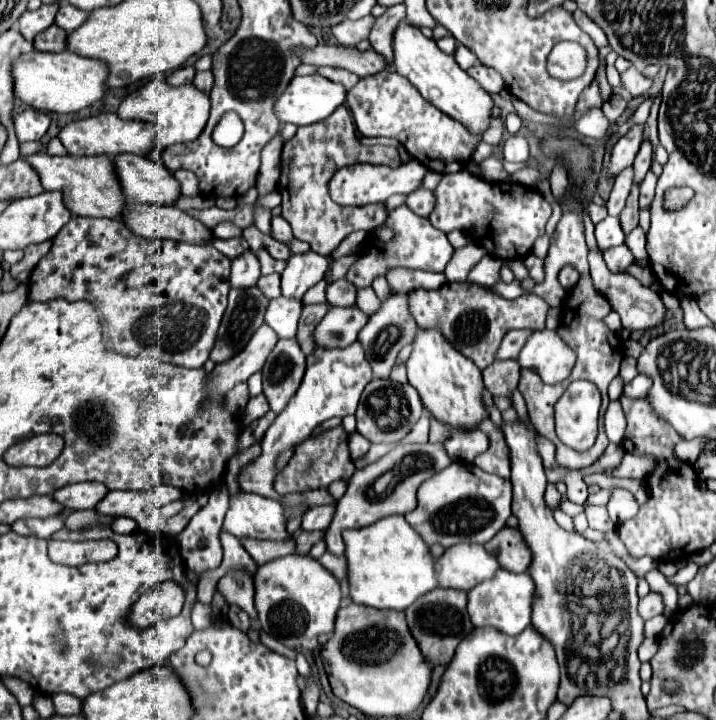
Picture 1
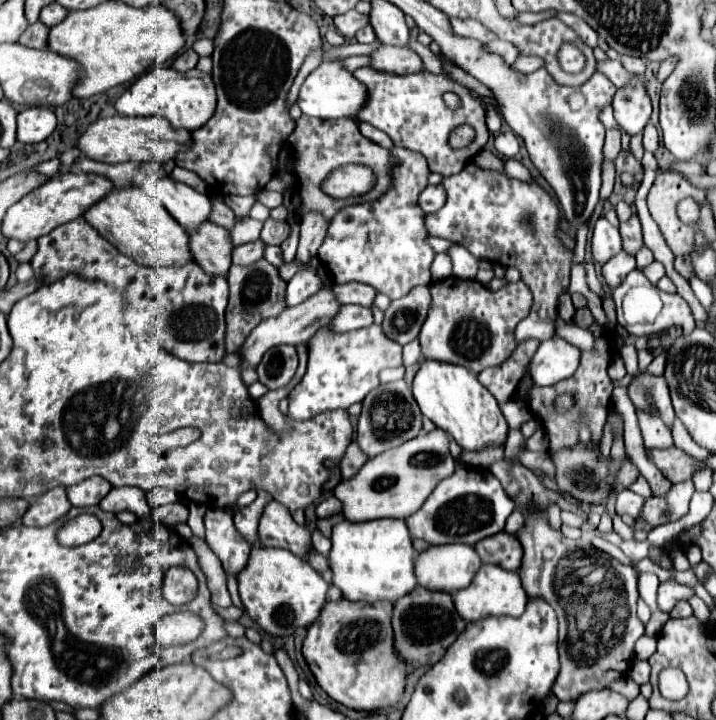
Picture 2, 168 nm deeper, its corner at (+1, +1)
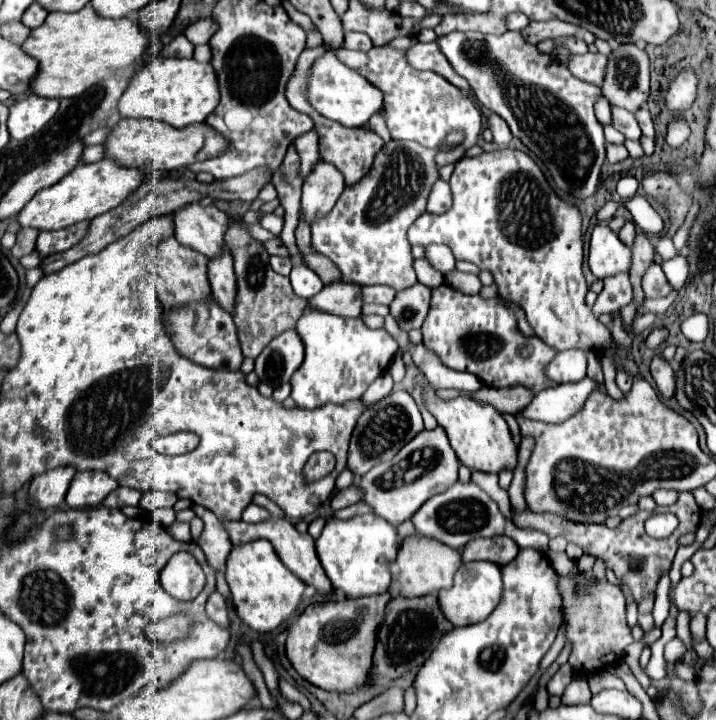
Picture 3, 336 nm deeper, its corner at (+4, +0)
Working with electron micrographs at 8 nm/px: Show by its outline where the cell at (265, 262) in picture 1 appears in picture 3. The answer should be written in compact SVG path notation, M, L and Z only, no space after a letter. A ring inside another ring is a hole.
M315 128L305 132L303 136L299 136L295 140L295 146L301 156L301 176L305 178L311 172L313 164L317 164L317 160L319 160L319 134L315 132Z

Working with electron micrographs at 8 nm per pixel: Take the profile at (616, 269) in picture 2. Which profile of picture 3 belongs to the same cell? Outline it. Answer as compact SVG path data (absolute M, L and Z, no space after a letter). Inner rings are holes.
M617 274L611 278L605 278L605 288L597 296L597 302L593 306L593 316L601 314L611 314L633 300L633 288L629 282L629 274Z

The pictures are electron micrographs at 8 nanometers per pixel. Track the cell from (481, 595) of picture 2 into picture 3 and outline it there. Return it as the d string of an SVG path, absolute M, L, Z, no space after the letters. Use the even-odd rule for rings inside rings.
M467 562L455 572L453 586L439 592L439 608L443 608L443 614L447 620L451 620L453 626L467 626L485 620L493 608L501 600L501 590L503 590L503 580L501 580L501 570L499 566L491 562Z

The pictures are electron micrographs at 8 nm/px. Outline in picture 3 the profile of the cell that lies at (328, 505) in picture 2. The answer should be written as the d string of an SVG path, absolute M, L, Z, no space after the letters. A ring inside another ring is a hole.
M359 484L355 486L349 486L349 488L345 488L345 490L341 490L341 492L337 492L335 496L333 496L333 500L331 500L331 508L333 510L341 510L341 508L347 508L347 506L351 506L351 504L355 504L355 502L359 502L363 498L363 490L359 488Z

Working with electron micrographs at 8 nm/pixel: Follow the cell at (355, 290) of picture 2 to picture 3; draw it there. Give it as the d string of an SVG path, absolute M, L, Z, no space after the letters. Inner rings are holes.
M365 286L363 288L363 302L375 302L375 304L391 304L395 298L395 290L387 286Z

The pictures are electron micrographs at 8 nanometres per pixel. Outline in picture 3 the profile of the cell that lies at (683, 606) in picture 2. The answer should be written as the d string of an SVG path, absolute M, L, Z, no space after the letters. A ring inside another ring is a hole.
M679 611L676 619L677 637L679 637L687 647L692 651L691 632L690 632L690 615L686 611Z

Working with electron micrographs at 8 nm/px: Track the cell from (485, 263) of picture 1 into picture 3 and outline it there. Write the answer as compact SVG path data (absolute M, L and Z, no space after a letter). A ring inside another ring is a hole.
M431 244L425 248L425 258L429 260L429 264L433 268L439 268L439 272L447 274L451 270L455 270L455 258L453 258L453 252L443 246L443 244Z

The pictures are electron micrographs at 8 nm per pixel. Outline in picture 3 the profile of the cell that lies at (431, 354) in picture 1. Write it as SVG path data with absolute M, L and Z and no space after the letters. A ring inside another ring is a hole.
M427 384L423 388L423 402L437 418L439 426L445 428L453 450L457 452L463 466L469 470L479 470L487 474L499 474L501 470L515 470L517 466L517 446L511 438L507 422L503 416L489 404L477 404L471 398L455 398L455 400L441 400L435 396L435 388Z

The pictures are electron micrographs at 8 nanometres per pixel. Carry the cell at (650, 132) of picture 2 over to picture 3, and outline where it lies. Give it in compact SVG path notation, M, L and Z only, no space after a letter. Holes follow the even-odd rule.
M647 106L639 108L639 112L635 112L635 118L637 118L637 122L639 122L639 128L641 128L643 136L653 138L653 136L655 136L655 130L653 130L653 120L651 120L651 114L649 114Z

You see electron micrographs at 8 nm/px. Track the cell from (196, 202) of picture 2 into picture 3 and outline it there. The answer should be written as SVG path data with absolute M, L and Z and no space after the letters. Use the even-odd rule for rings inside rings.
M191 204L189 208L177 210L175 218L175 238L179 244L205 254L207 258L221 256L225 248L225 230L229 216L215 206Z

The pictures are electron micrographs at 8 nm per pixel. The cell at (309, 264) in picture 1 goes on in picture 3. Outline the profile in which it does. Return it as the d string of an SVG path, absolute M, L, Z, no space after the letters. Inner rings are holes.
M319 160L303 180L303 198L301 198L303 218L309 224L317 218L323 218L335 206L343 190L345 190L343 174L333 164Z

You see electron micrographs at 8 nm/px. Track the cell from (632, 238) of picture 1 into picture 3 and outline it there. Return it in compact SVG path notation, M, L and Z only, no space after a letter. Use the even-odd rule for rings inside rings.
M651 264L651 268L645 272L643 290L647 298L665 298L673 292L673 286L667 282L659 264Z

